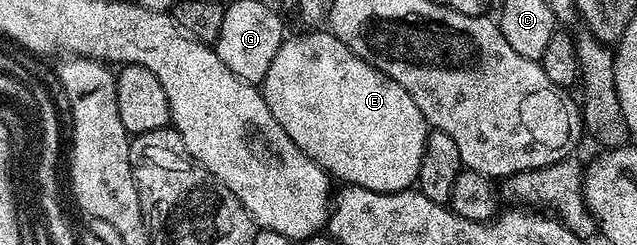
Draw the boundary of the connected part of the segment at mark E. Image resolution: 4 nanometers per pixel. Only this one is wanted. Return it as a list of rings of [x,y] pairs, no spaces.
[[[349,49],[340,55],[340,59],[330,67],[330,69],[278,69],[278,121],[288,130],[292,143],[300,147],[312,160],[318,162],[320,168],[326,170],[331,178],[342,180],[346,185],[359,185],[368,191],[380,191],[381,193],[400,193],[403,189],[411,188],[417,182],[420,171],[420,159],[424,155],[424,143],[428,126],[420,107],[412,99],[412,95],[400,83],[396,83],[392,78],[385,77],[378,72],[376,67],[367,65],[355,57],[353,51]]]

